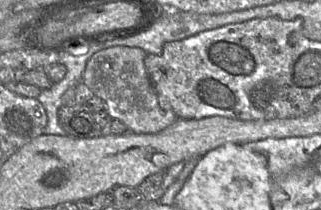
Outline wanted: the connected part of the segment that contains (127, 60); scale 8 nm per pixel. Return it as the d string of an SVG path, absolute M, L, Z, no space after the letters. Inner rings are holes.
M116 46L94 54L87 63L82 82L105 103L105 111L136 134L155 134L172 125L177 116L163 109L145 67L147 54L137 47Z

